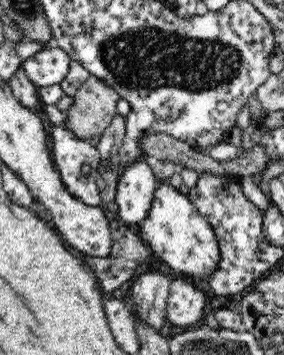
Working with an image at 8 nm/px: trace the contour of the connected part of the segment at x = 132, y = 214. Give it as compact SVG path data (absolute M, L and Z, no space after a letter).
M132 162L124 167L115 196L118 220L137 229L148 214L156 186L156 176L147 162Z

